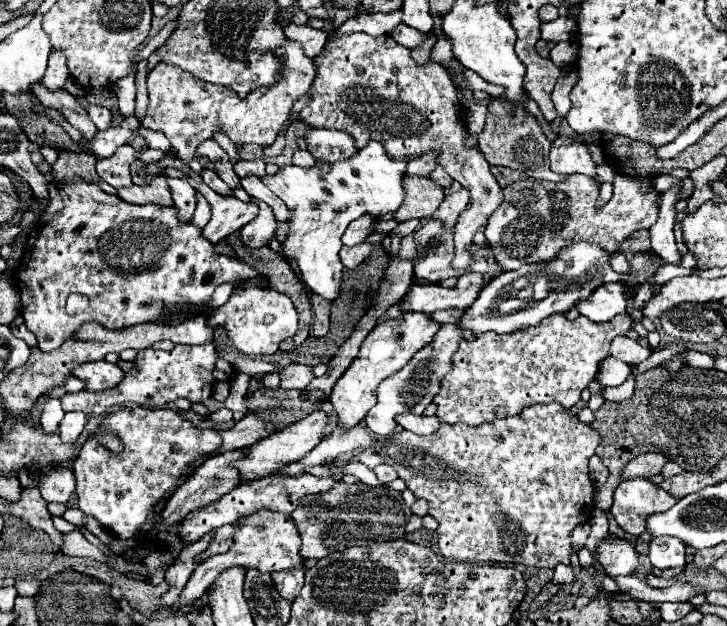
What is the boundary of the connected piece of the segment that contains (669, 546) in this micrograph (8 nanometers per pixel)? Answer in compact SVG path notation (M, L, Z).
M660 537L660 539L650 541L648 557L650 557L652 565L658 569L668 569L668 567L680 567L682 569L686 565L684 551L686 551L686 545L680 539Z

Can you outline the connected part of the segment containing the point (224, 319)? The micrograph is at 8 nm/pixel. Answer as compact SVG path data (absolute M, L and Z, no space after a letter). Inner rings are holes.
M248 287L244 291L238 291L230 297L230 301L216 311L210 311L208 323L212 327L226 327L230 339L234 345L246 353L246 355L270 355L278 351L280 341L286 337L292 337L296 333L298 325L298 313L284 293L276 289L260 289L260 287Z

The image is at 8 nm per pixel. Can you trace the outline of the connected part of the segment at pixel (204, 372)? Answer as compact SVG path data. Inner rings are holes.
M176 345L172 351L146 348L134 359L136 370L127 372L124 383L118 387L94 393L87 390L78 393L67 393L61 398L62 409L67 411L82 411L86 417L98 417L106 413L112 405L137 402L148 408L162 408L168 403L174 403L178 397L186 397L192 403L204 403L212 395L212 369L218 359L216 345Z

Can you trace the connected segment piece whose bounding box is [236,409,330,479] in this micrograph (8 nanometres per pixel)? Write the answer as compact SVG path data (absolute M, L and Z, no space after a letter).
M312 411L308 417L304 417L302 421L290 425L290 427L284 427L272 435L268 435L266 439L254 443L248 451L246 451L246 457L238 461L238 469L240 469L240 475L242 477L248 477L248 479L254 479L254 477L262 477L262 475L268 475L270 471L276 471L280 469L282 465L288 465L292 461L300 461L308 451L312 451L324 437L324 429L328 425L330 417L324 413L324 411Z

